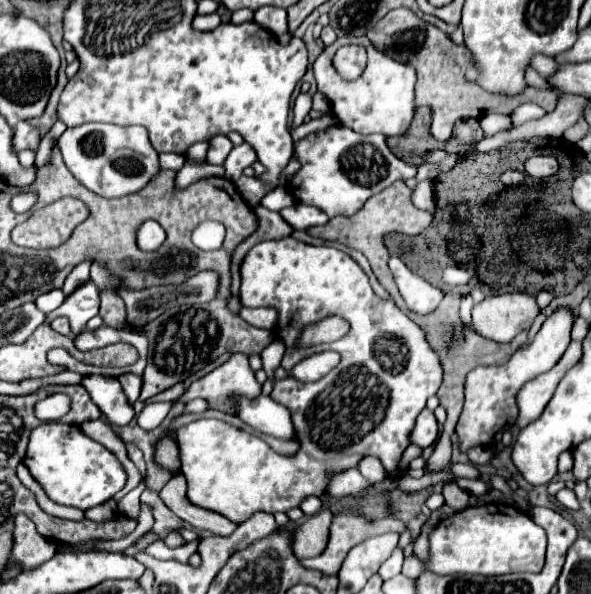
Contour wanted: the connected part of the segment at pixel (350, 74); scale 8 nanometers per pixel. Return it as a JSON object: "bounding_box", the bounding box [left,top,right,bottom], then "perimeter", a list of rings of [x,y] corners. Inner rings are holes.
{"bounding_box":[334,46,366,80],"perimeter":[[[342,46],[334,56],[334,68],[344,80],[356,80],[366,66],[366,50],[362,46]]]}

